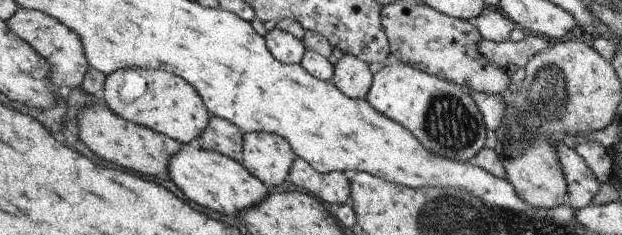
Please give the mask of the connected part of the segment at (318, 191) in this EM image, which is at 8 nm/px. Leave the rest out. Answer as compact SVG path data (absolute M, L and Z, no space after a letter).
M297 158L289 173L288 180L294 183L296 187L300 187L308 193L313 193L324 203L339 206L350 202L351 183L347 173L321 174L309 162Z

